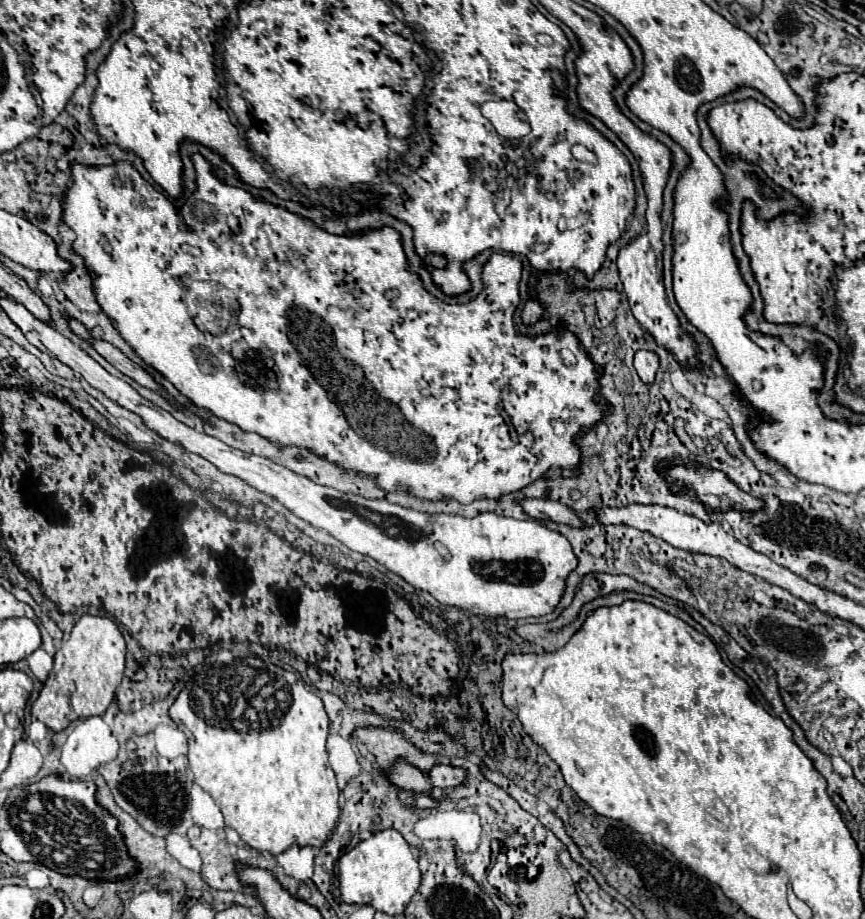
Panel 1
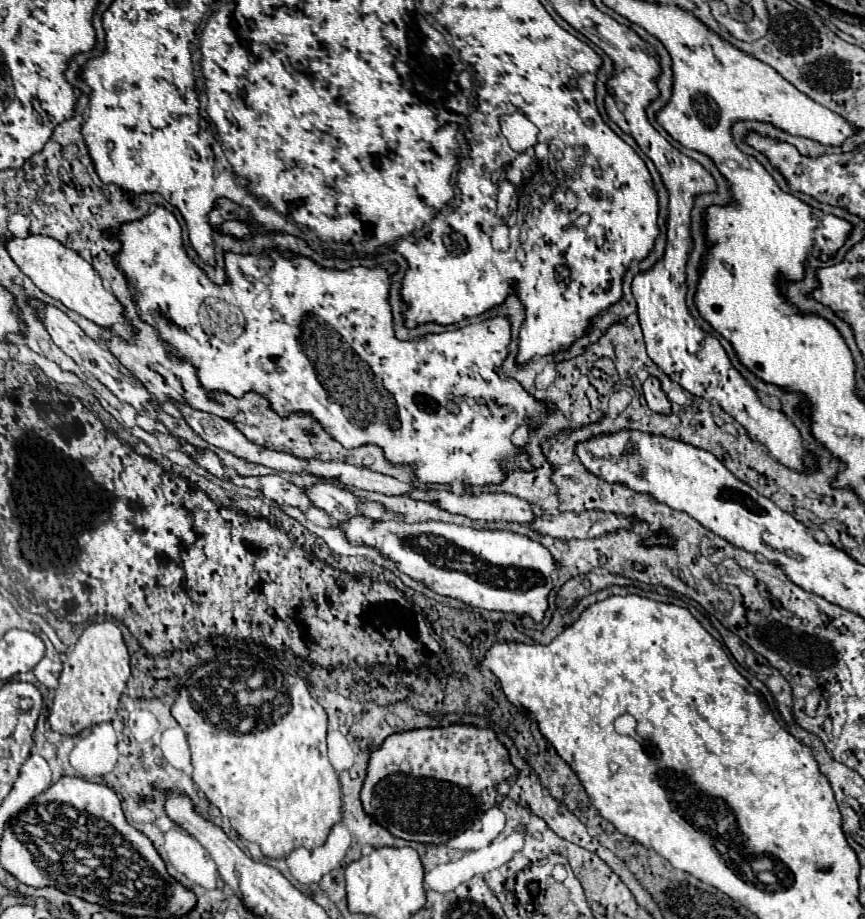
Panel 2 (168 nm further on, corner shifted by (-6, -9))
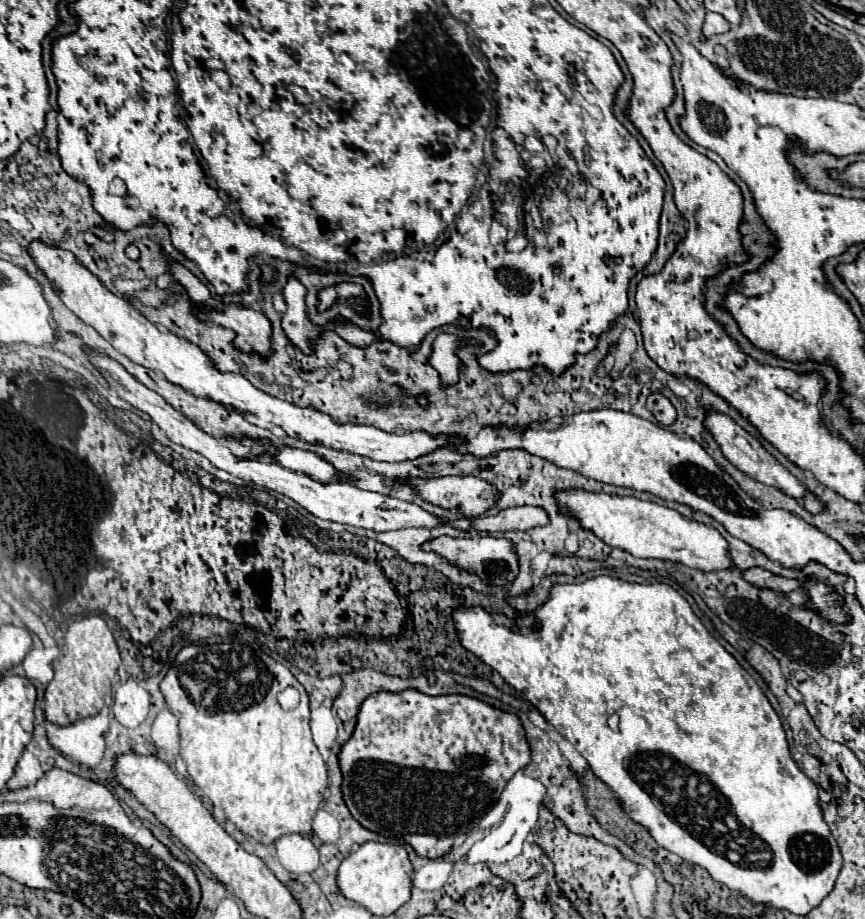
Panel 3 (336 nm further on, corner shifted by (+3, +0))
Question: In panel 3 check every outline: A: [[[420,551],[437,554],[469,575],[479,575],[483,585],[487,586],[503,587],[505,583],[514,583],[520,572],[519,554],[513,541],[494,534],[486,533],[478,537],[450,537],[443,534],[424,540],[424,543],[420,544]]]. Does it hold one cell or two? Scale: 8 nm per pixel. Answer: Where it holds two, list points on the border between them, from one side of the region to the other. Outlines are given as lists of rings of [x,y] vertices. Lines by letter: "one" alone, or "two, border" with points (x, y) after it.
A: one

